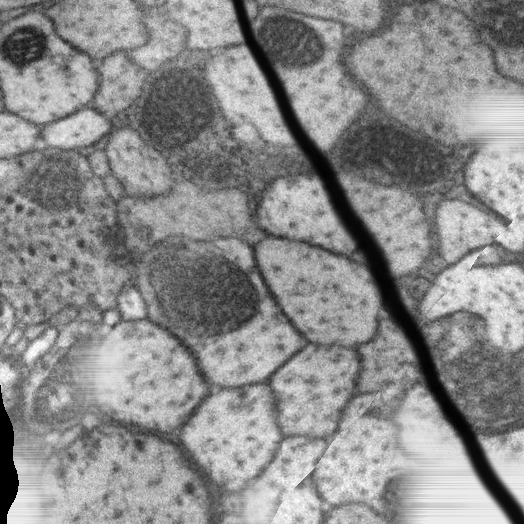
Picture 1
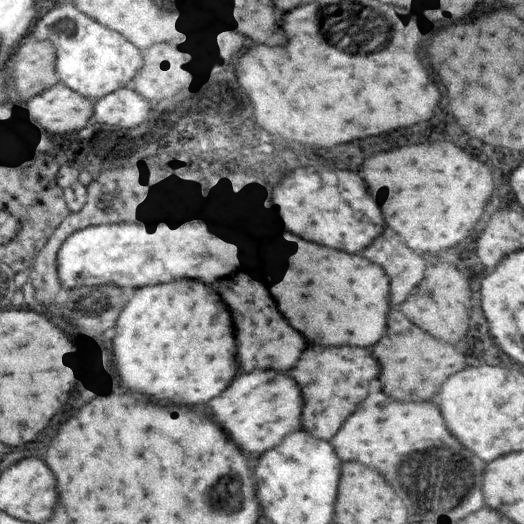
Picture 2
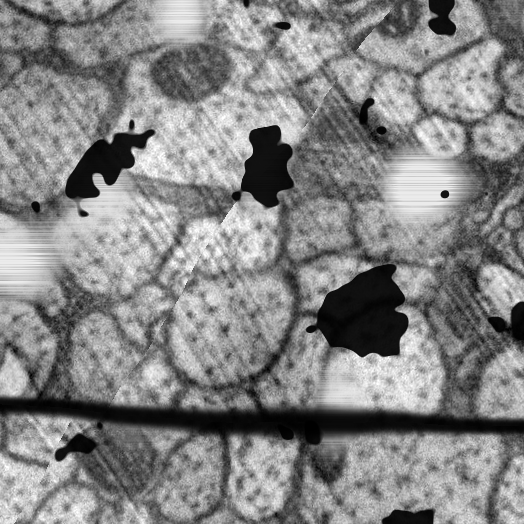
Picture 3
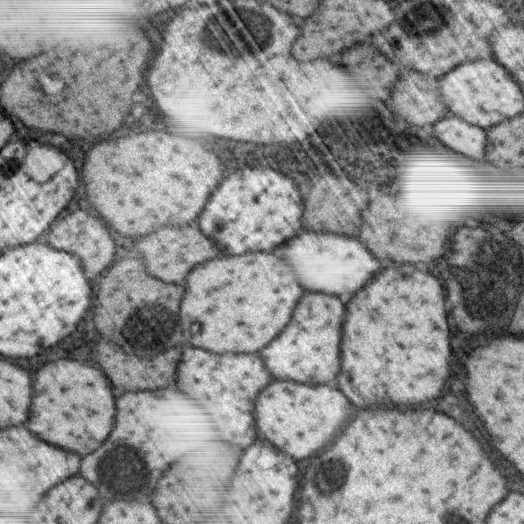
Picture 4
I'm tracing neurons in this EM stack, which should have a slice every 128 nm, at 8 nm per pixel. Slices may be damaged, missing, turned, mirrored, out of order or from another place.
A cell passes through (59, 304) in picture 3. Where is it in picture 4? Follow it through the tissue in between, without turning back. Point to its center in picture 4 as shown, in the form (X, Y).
(82, 235)

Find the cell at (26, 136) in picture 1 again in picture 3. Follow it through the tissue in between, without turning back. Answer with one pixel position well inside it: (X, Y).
(499, 137)

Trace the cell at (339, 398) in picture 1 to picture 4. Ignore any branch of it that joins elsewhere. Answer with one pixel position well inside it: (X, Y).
(225, 386)

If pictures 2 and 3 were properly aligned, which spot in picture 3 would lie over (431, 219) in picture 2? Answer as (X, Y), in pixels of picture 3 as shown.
(123, 268)

